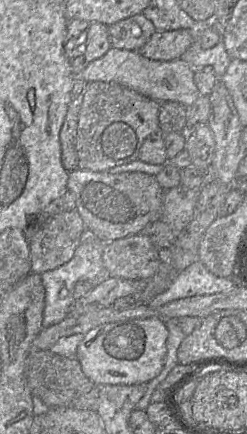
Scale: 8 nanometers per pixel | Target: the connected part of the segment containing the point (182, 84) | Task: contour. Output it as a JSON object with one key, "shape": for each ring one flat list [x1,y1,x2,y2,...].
{"shape":[[111,47,102,57,88,63,81,72,81,77,86,82,117,83,159,103,176,102,190,107,200,96,194,82,194,70,183,59,156,61,142,56,138,51]]}

